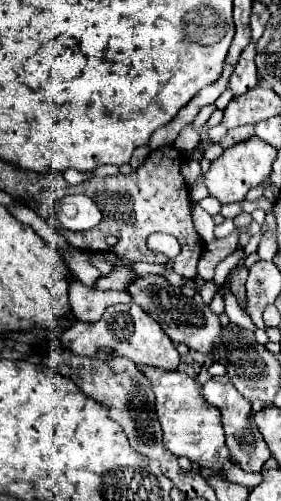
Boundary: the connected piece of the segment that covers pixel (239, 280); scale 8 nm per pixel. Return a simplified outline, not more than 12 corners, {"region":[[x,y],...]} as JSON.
{"region":[[247,268],[231,274],[231,292],[245,310]]}

